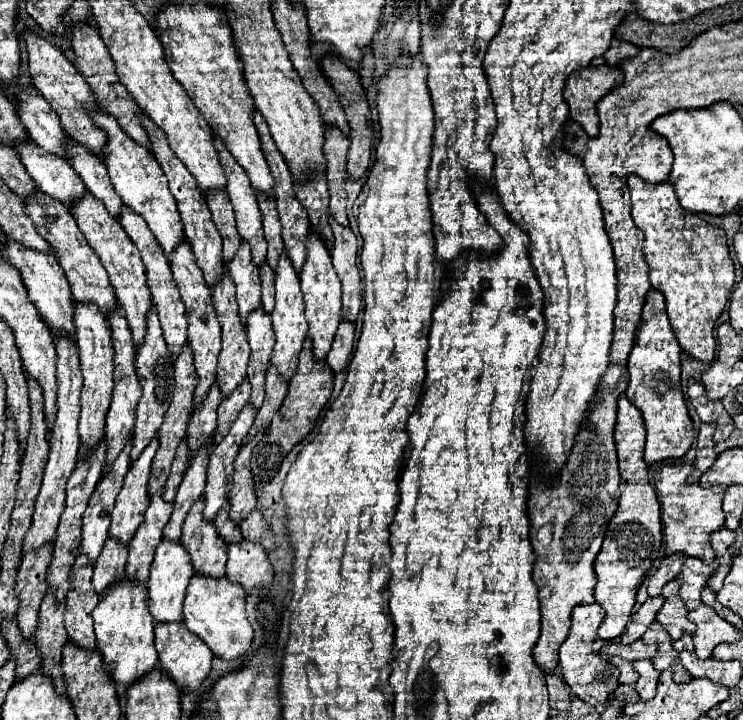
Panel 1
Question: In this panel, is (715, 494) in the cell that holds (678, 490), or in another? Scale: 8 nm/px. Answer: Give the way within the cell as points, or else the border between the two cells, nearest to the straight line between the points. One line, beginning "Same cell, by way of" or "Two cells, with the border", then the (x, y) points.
Same cell, by way of (698, 493)

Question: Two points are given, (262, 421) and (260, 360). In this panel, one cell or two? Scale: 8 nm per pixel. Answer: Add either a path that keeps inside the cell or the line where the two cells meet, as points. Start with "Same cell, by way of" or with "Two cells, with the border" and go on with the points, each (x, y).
Two cells, with the border (257, 411), (262, 407), (265, 398), (265, 377), (268, 368), (271, 365)

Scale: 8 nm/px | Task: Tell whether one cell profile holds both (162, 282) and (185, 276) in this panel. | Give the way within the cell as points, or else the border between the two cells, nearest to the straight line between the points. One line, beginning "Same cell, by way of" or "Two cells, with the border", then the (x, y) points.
Two cells, with the border (169, 259), (170, 268), (172, 269), (176, 286), (178, 287), (182, 302), (185, 306), (185, 313), (188, 325), (187, 345)

